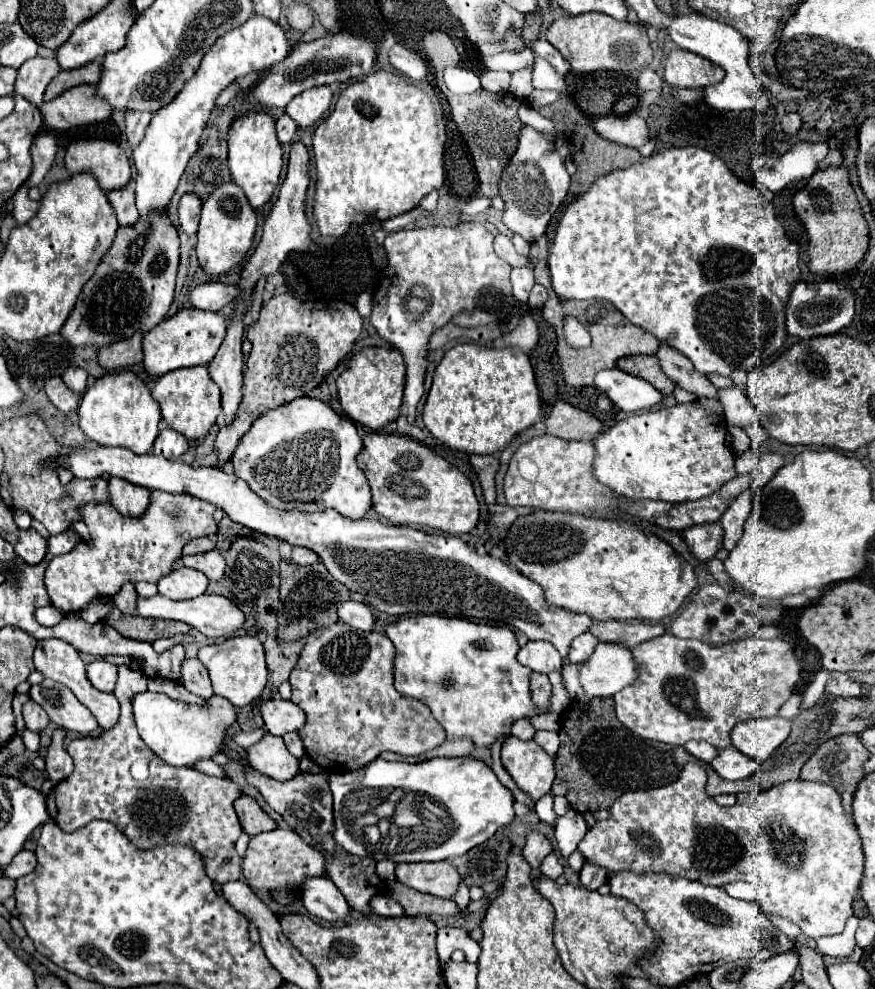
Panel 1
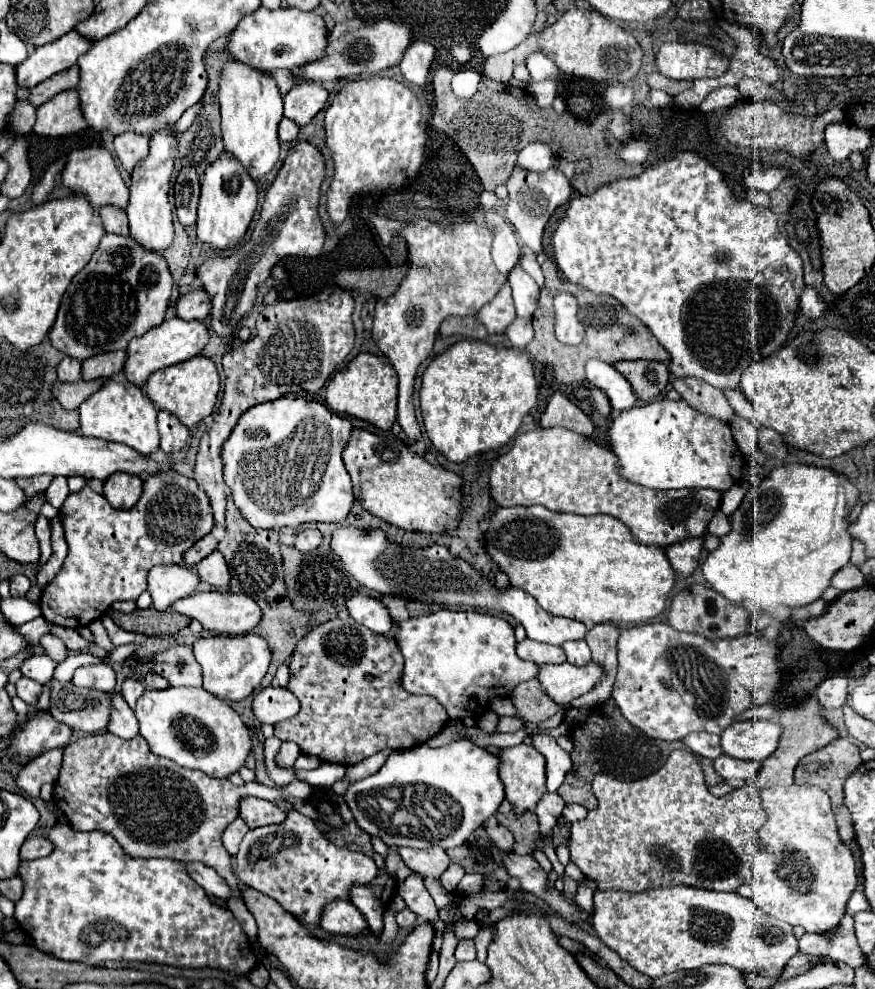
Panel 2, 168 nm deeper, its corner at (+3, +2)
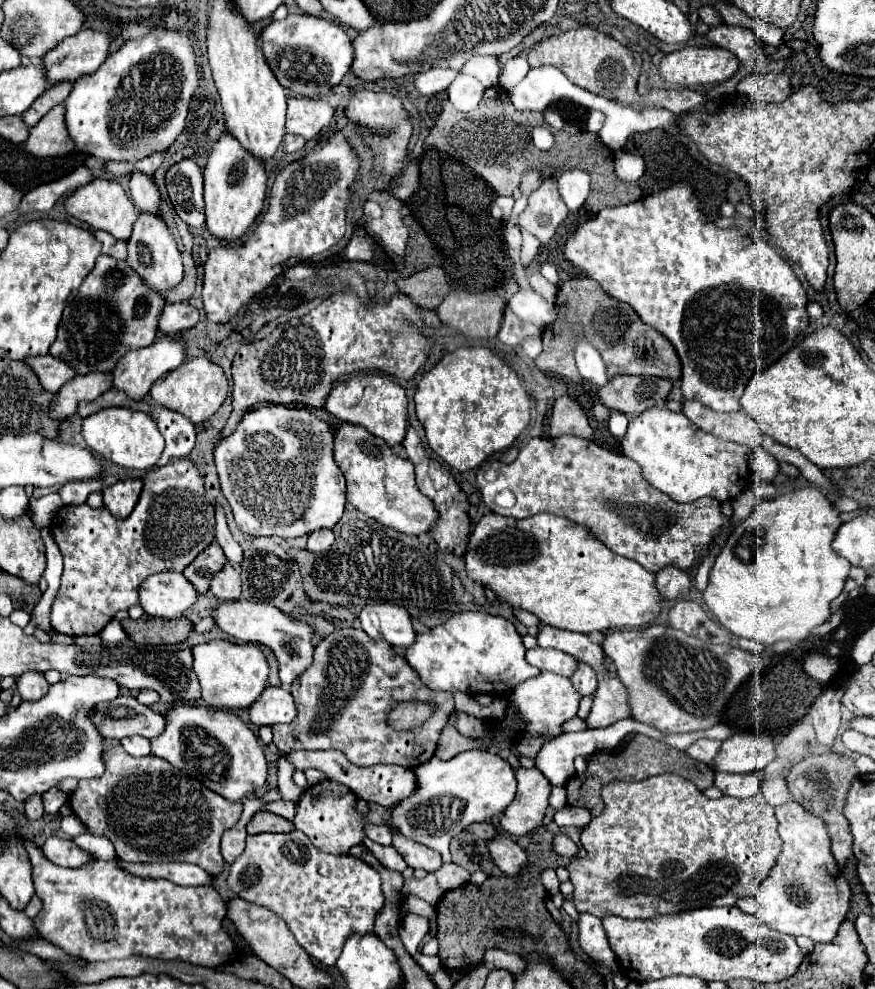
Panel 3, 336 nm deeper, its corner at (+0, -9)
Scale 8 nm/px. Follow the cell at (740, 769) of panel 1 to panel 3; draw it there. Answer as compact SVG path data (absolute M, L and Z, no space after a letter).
M752 771L748 775L732 775L732 773L716 773L714 785L732 797L752 797L764 781L764 771Z

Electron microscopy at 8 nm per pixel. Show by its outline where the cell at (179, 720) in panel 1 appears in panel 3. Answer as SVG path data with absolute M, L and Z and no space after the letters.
M174 705L164 719L164 731L150 739L152 755L166 759L178 769L188 769L214 793L230 801L244 799L246 793L256 791L266 783L268 765L262 747L252 729L248 729L248 725L234 713L206 705Z

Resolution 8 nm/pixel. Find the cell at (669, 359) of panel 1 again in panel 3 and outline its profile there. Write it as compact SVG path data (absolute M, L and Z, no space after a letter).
M684 399L682 401L682 413L700 429L720 437L728 439L740 445L746 445L750 449L756 449L762 445L764 435L760 433L758 425L754 419L744 411L734 411L734 413L718 413L708 409L706 405L700 405L698 401Z

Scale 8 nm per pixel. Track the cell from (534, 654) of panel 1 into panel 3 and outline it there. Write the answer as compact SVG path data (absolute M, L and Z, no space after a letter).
M534 647L534 649L526 651L526 661L530 665L538 667L540 671L552 671L562 677L570 677L576 671L576 659L562 651L556 651L556 649Z

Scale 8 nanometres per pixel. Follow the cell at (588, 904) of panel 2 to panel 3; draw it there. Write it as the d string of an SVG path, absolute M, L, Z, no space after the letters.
M580 913L578 915L578 929L580 929L580 945L582 949L598 959L602 965L606 965L608 969L616 971L616 957L612 955L610 947L608 947L608 939L602 927L602 921L590 913Z

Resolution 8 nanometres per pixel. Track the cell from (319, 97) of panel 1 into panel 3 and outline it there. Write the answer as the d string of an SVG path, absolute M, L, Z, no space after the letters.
M290 97L286 131L296 133L304 139L314 139L320 133L320 129L324 129L330 123L332 115L334 115L334 109L324 99Z

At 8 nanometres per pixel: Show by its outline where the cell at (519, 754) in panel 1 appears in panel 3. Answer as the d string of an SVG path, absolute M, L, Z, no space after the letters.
M518 767L516 769L518 791L512 805L506 807L500 825L514 837L534 831L544 817L548 807L548 795L552 785L544 779L542 771L536 767Z

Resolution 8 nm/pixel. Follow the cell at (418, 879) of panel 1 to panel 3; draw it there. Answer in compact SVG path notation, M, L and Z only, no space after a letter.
M394 835L394 847L412 869L424 869L426 873L436 873L442 867L440 853L420 843L414 843L412 839L404 839L404 835Z

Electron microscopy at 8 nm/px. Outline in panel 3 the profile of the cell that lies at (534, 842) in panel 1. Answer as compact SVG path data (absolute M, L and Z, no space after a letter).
M546 869L546 871L542 873L542 883L544 883L544 887L546 887L546 891L548 891L550 895L560 893L560 881L558 881L554 869Z

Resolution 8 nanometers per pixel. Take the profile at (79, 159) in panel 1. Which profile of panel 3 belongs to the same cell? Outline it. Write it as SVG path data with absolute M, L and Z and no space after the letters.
M96 177L90 183L86 183L84 187L78 187L72 195L68 195L68 199L64 201L64 207L70 215L84 221L94 231L104 229L104 231L112 233L116 239L128 239L130 237L132 225L134 225L136 215L138 215L138 209L134 207L130 197L122 189L122 185L118 181L104 179L104 177Z

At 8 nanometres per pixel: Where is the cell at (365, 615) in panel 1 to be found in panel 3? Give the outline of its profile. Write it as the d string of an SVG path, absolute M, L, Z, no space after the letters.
M376 603L368 605L362 609L358 615L362 629L372 637L372 639L384 639L392 647L410 647L414 643L414 629L412 629L412 619L406 613L406 609L398 605L388 605L388 603Z

